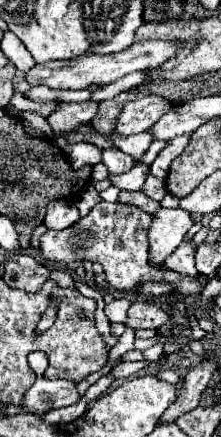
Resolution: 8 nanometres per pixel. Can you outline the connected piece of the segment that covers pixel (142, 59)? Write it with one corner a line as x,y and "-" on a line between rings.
147,40
147,42
139,42
133,44
131,48
117,52
117,54
109,54
109,56
99,56
99,54
89,54
89,56
81,56
81,58
73,58
73,60
62,60
57,62
47,62
47,64
35,64
27,74
25,80
29,84
43,84
49,86
53,90
81,90
81,88
89,88
93,84
103,86
109,82
115,82
119,78
123,78
129,72
135,70
151,70
161,66
167,58
171,58
173,54
177,54
177,50
181,48
181,42
159,42
159,40

